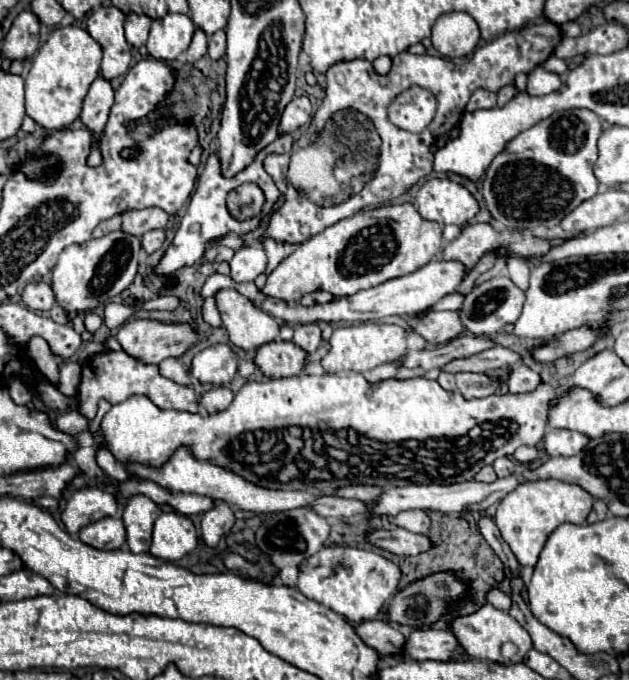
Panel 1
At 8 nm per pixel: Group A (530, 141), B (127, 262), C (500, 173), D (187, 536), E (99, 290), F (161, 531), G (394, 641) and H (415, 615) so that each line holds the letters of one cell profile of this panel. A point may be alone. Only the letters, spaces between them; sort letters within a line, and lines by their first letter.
A C
B E
D F
G
H

